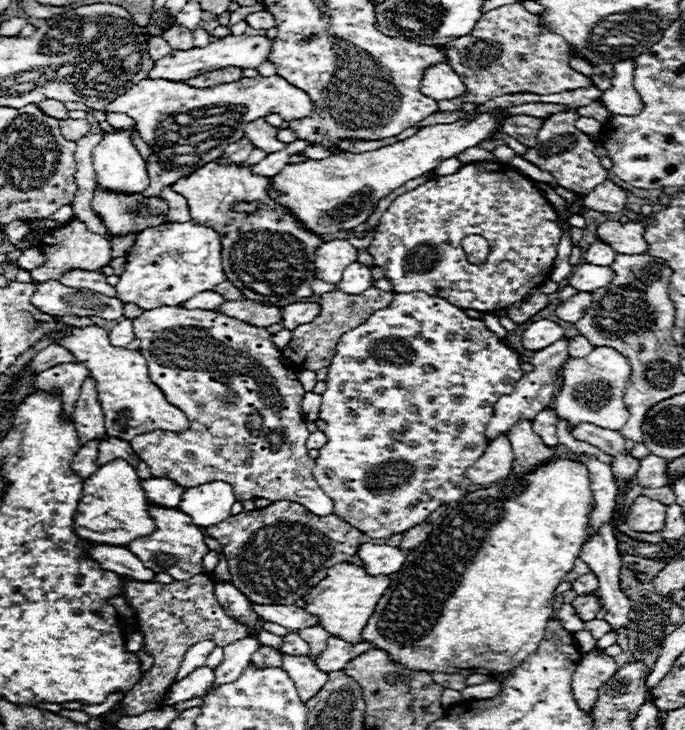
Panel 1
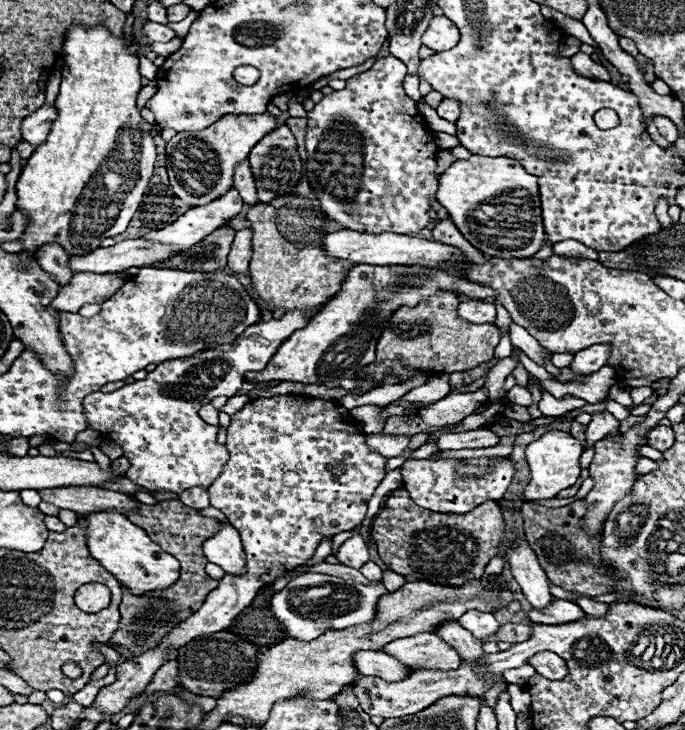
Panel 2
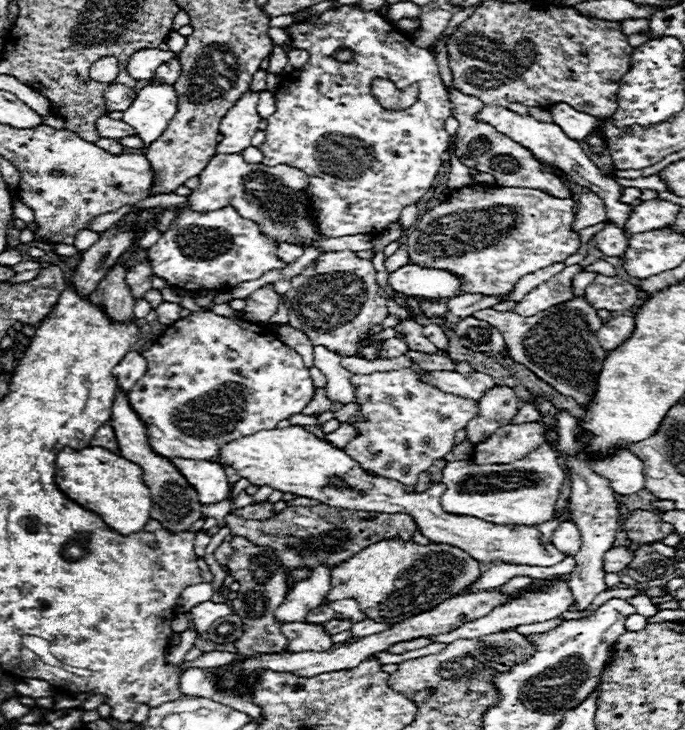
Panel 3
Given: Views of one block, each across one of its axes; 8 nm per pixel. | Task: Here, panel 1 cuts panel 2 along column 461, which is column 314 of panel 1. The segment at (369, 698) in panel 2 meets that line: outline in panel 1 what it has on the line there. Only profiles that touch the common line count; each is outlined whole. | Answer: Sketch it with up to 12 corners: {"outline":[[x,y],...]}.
{"outline":[[282,656],[282,668],[298,688],[312,698],[328,682],[308,656]]}

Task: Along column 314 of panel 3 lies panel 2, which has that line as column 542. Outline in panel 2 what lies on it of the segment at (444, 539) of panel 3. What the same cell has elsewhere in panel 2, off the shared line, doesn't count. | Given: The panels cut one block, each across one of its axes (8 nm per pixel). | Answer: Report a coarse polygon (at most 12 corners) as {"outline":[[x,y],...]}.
{"outline":[[550,430],[526,446],[526,500],[550,500],[580,478],[584,444]]}

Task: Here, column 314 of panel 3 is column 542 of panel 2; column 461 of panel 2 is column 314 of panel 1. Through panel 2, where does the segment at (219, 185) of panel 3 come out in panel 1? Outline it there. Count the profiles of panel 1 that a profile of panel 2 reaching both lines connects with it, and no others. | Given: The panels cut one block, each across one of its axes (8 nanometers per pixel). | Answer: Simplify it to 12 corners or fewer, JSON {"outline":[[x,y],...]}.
{"outline":[[506,108],[270,178],[316,234],[368,220],[396,186],[492,142]]}

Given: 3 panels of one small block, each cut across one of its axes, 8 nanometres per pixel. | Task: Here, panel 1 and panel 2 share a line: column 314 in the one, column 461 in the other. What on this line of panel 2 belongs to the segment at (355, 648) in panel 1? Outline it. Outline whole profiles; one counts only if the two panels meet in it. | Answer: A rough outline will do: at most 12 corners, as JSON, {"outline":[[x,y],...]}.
{"outline":[[434,632],[394,640],[384,652],[416,670],[456,670],[458,652]]}

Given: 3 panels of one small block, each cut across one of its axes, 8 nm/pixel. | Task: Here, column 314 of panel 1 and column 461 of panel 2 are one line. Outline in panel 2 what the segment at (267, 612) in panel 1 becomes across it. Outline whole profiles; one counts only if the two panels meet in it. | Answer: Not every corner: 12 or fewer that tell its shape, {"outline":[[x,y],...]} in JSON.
{"outline":[[468,610],[458,622],[480,640],[502,626],[490,612]]}

